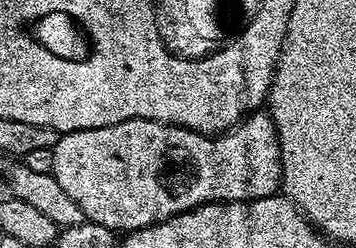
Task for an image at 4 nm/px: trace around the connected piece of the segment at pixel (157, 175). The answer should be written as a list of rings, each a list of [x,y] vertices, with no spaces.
[[[256,111],[244,117],[234,129],[222,135],[194,133],[179,125],[166,125],[149,119],[129,119],[109,127],[78,129],[62,134],[51,154],[51,172],[57,183],[61,183],[65,195],[81,207],[84,218],[93,223],[110,225],[116,231],[144,229],[214,201],[252,201],[273,197],[280,192],[283,184],[281,147],[275,124],[267,111]]]

